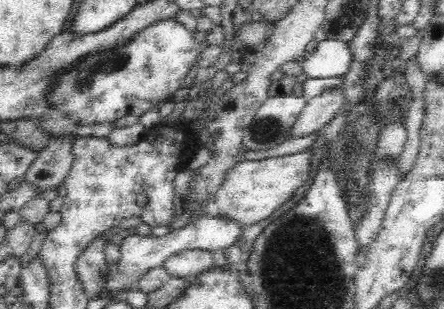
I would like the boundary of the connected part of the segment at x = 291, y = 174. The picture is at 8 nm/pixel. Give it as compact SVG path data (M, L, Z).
M303 150L296 154L269 157L262 160L238 161L224 175L213 202L218 205L220 214L228 216L242 226L260 223L280 209L308 179L310 179L310 161L312 151Z

